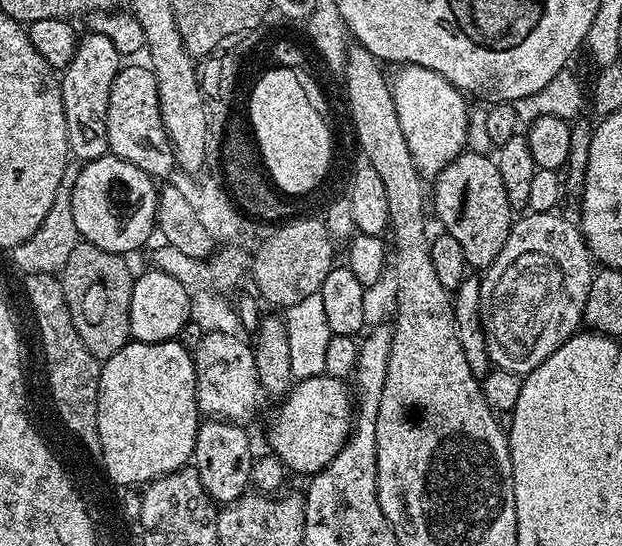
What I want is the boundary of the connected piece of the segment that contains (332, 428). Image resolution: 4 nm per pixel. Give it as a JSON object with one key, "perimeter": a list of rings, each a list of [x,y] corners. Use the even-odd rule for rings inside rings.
{"perimeter":[[[309,377],[298,381],[281,398],[279,405],[282,406],[270,425],[269,452],[282,460],[291,474],[319,473],[325,465],[332,463],[332,459],[336,459],[350,438],[356,412],[356,397],[351,386],[341,377]]]}

